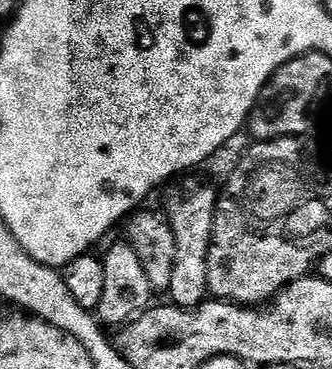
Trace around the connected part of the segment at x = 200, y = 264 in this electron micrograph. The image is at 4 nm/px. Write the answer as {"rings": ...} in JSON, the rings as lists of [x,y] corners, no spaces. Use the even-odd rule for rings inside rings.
{"rings":[[[195,183],[192,187],[183,187],[167,199],[165,218],[173,229],[177,241],[177,257],[173,267],[173,281],[169,292],[170,302],[177,307],[192,309],[204,302],[209,295],[209,249],[215,232],[215,208],[217,191],[207,183]]]}

